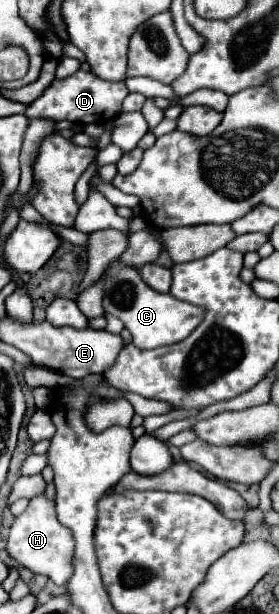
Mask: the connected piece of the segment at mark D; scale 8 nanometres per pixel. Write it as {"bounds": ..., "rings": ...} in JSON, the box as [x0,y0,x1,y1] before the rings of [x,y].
{"bounds":[24,71,128,125],"rings":[[[76,71],[68,79],[52,83],[32,105],[28,105],[24,115],[28,119],[54,119],[54,121],[66,119],[66,121],[80,123],[80,125],[88,125],[88,123],[96,123],[96,121],[106,123],[106,121],[118,117],[126,95],[128,95],[128,89],[126,89],[124,81],[112,83],[112,81],[98,79],[94,73],[88,73],[88,71]]]}

